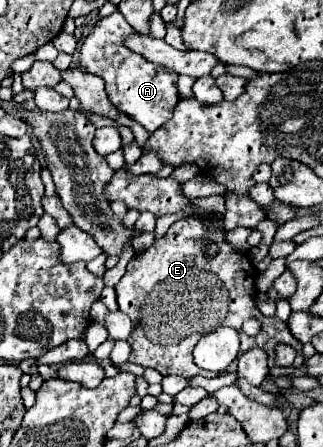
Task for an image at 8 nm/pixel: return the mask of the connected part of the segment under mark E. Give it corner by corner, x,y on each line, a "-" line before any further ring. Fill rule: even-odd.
195,216
187,219
176,221
171,225
171,229
167,231
167,235
163,239
157,239
147,251
137,253
129,265
127,265
127,273
123,275
123,279
115,285
117,291
117,305
119,311
123,311
125,315
129,315
129,319
133,321
133,331
127,339
127,343
131,345
131,355
129,361
137,363
141,367
151,367
155,371
159,371
161,375
181,375
185,379
191,379
195,375
203,375
203,377
216,377
218,373
211,373
205,369
199,369
193,363
193,347
197,345
197,341
215,331
217,327
233,327
238,331
241,339
240,352
244,353
247,349
251,349
253,345
259,345
267,351
269,355
269,367
271,367
271,375
273,377
283,377
283,375
291,375
293,369
303,365
303,353
301,353
301,343
289,333
287,323
283,323
277,317
263,317
261,311
255,305
255,297
257,297
257,289
255,289
255,281
257,281
257,267
249,261
247,255
237,253
229,243
225,240
226,231
215,229
209,231
210,240
214,240
219,245
219,253
213,259
207,259
205,253
201,251
201,241
197,238
204,238
208,233
203,230
202,220
-
249,317
257,317
263,323
263,331
255,337
247,337
242,332
242,325
245,319
-
279,343
291,345
297,351
297,357
293,361
291,367
279,367
275,363
275,347

